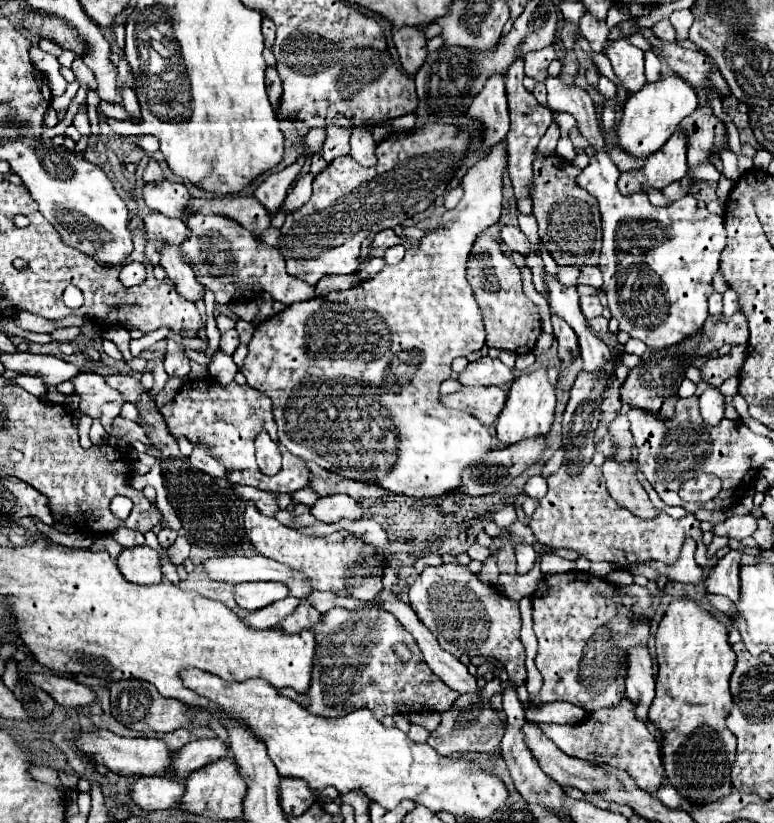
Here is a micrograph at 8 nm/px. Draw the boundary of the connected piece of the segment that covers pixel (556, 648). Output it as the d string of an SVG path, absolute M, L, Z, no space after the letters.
M589 572L547 574L531 596L535 634L539 640L535 666L543 676L543 686L537 694L531 694L531 702L547 704L563 700L587 712L617 706L625 696L627 652L633 646L647 646L649 642L649 620L645 614L651 608L651 598L651 592L643 586L615 586Z

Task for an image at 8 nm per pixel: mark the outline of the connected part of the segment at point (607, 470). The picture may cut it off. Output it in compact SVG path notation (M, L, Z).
M629 458L605 460L603 474L607 480L609 494L627 510L639 518L653 518L657 508L653 508L643 484L637 480L637 470Z

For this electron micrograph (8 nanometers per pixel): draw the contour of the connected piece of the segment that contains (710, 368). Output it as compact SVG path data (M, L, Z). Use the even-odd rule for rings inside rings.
M735 344L735 346L731 346L731 352L725 356L709 356L705 360L705 364L701 366L703 382L707 382L711 386L719 386L725 378L737 376L743 366L745 354L747 354L747 346Z

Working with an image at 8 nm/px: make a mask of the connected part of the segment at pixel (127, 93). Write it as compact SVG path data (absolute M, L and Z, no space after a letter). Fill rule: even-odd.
M127 84L121 88L121 96L123 96L123 106L125 106L125 110L129 110L129 114L133 114L133 116L139 116L137 96L135 96L135 92L133 92Z

